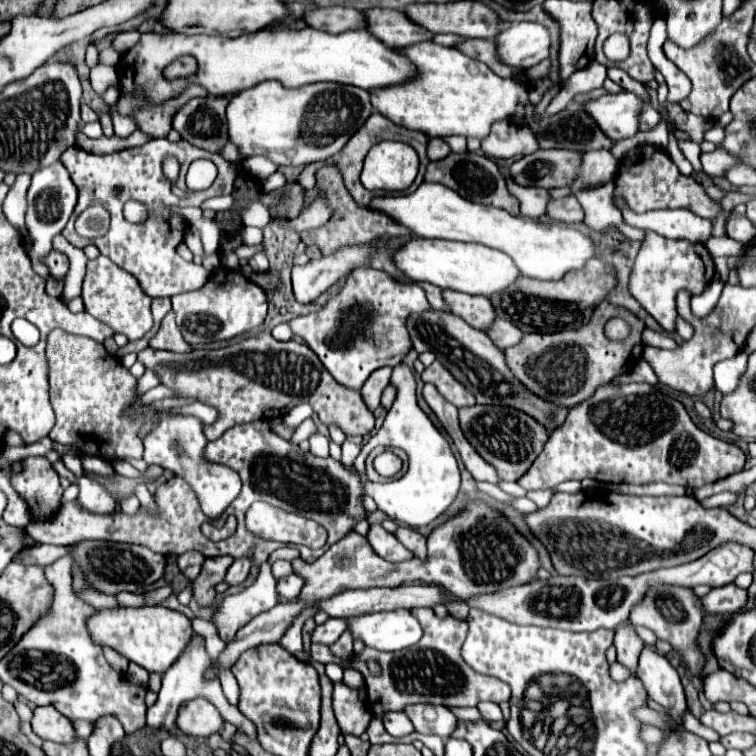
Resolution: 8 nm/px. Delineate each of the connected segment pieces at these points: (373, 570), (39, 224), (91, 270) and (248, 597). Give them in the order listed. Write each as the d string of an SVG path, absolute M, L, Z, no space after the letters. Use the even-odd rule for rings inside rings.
M467 499L459 513L449 517L443 525L435 527L427 537L425 563L419 557L403 563L389 563L375 555L365 537L351 531L347 537L333 543L315 563L295 559L293 569L299 569L299 575L305 579L305 587L299 595L305 601L327 599L347 589L399 587L415 581L427 585L443 585L451 595L467 601L475 595L491 595L507 587L533 583L537 579L537 571L541 569L541 559L537 549L499 509L481 499Z
M55 161L47 167L39 167L39 171L35 171L31 187L27 191L27 213L25 213L25 227L29 231L29 235L33 238L31 250L31 264L37 275L43 277L46 281L51 277L48 267L41 262L43 255L47 255L51 251L51 241L55 235L59 235L63 231L63 227L67 225L73 209L77 203L77 187L73 185L67 169L63 167L61 161Z
M99 255L97 259L89 261L87 275L83 279L83 303L85 311L91 313L95 319L107 323L115 333L123 333L129 341L141 339L153 327L151 317L151 297L139 287L139 281L117 267L109 257Z
M263 563L259 567L259 577L253 581L251 587L225 597L225 601L215 611L215 625L219 629L219 637L225 643L233 641L237 629L243 627L243 623L249 623L255 615L279 603L275 581L277 579L271 575L269 563Z

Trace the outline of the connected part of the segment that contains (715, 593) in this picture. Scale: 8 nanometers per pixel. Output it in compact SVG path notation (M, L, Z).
M733 583L711 589L705 597L699 599L701 609L705 613L735 613L745 605L745 601L747 601L747 591L739 589Z

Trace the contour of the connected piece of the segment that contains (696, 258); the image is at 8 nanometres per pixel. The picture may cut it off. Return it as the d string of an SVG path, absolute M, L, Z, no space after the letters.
M647 231L631 271L629 293L667 333L671 333L675 331L675 317L677 317L675 295L681 289L691 291L691 295L699 295L711 283L713 275L715 275L713 261L711 257L707 257L707 251L703 249L703 245L691 243L687 239L667 239L667 237L655 235L653 231Z

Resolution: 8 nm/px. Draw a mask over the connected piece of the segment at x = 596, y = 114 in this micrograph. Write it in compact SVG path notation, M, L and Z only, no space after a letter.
M621 91L585 103L585 111L597 121L609 139L629 139L639 133L639 117L647 101L635 93Z

